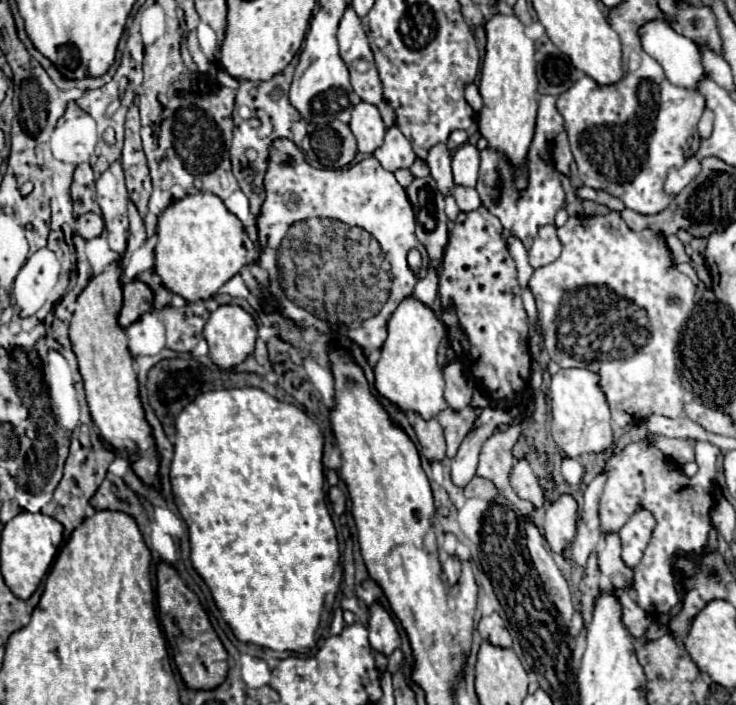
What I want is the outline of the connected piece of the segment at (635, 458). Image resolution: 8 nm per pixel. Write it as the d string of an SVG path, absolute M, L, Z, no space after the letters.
M642 441L630 443L620 453L610 455L604 469L608 471L608 481L600 497L600 527L604 533L618 531L638 505L652 511L658 521L644 559L634 569L634 599L642 609L652 611L652 615L668 613L676 603L680 603L674 559L678 555L700 555L706 549L708 531L712 529L710 509L714 505L714 473L696 473L694 477L686 477L666 463L660 449L648 447Z

